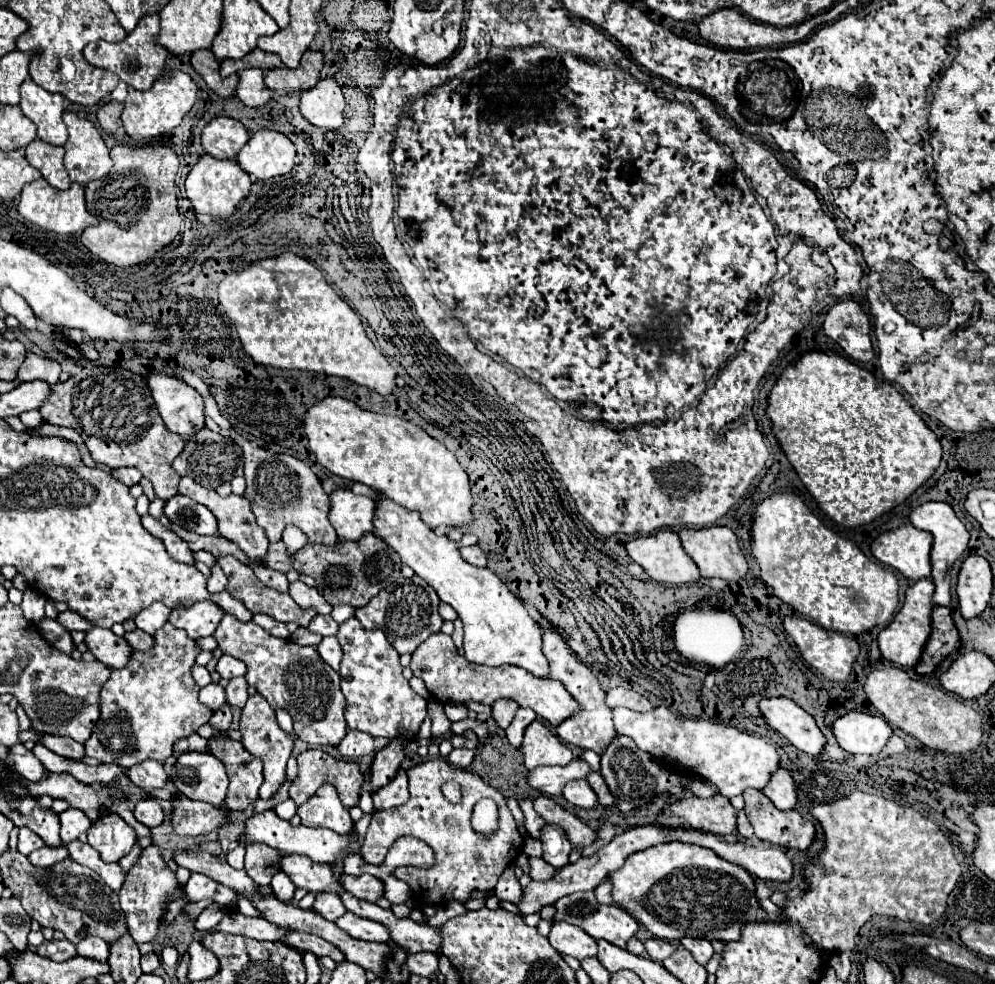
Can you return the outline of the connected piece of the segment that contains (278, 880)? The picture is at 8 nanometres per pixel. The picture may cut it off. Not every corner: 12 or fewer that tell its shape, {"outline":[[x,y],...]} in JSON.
{"outline":[[283,871],[273,875],[277,899],[293,899],[295,885]]}

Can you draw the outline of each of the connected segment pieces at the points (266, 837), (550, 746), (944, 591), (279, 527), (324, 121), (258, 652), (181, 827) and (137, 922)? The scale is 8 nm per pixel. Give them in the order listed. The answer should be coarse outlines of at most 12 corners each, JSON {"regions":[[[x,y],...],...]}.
{"regions":[[[275,811],[245,821],[241,841],[333,863],[347,835],[293,827]],[[541,721],[525,729],[521,753],[529,771],[567,765],[569,747]],[[929,501],[909,515],[933,535],[933,603],[949,607],[947,571],[969,533],[951,505]],[[235,443],[271,543],[287,525],[335,545],[329,495],[301,459]],[[321,79],[301,95],[301,115],[315,127],[343,125],[341,87]],[[225,615],[219,649],[291,713],[295,735],[347,733],[339,673],[315,647]],[[177,793],[173,829],[203,835],[227,823],[227,813]],[[153,845],[119,891],[135,943],[153,941],[181,885]]]}

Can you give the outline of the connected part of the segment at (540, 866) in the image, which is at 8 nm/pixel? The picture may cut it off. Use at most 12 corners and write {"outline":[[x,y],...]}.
{"outline":[[529,857],[529,877],[547,881],[555,869],[541,857]]}

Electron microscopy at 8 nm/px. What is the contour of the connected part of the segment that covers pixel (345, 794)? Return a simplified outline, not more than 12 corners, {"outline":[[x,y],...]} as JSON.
{"outline":[[321,749],[297,757],[289,797],[303,805],[333,785],[343,807],[359,803],[365,781],[357,761]]}

